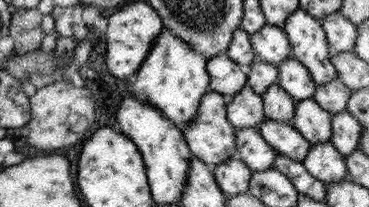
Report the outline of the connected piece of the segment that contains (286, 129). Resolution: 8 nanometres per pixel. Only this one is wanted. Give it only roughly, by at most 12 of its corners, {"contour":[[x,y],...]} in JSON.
{"contour":[[266,117],[257,131],[276,153],[303,163],[310,143]]}

